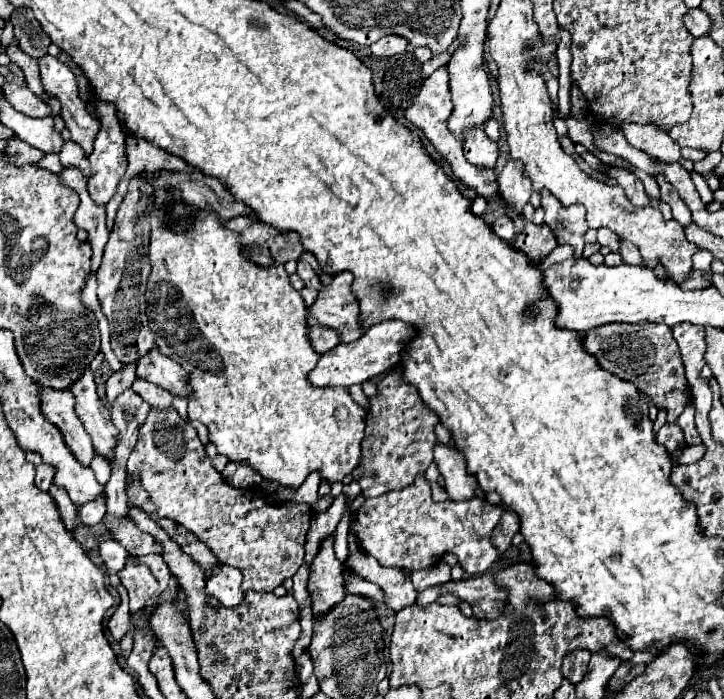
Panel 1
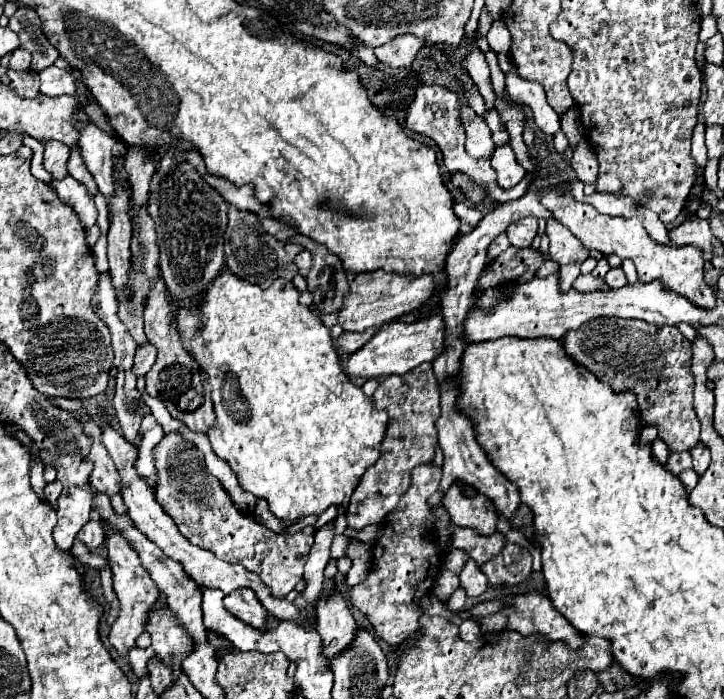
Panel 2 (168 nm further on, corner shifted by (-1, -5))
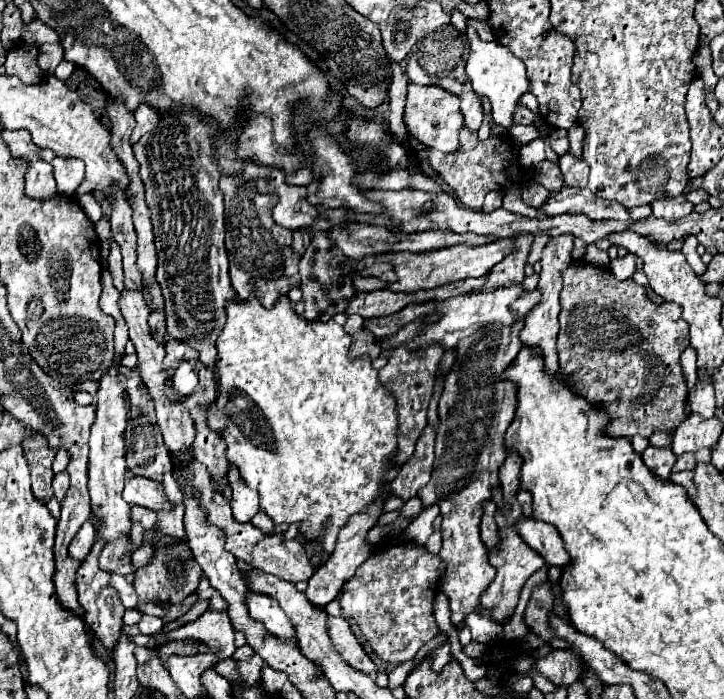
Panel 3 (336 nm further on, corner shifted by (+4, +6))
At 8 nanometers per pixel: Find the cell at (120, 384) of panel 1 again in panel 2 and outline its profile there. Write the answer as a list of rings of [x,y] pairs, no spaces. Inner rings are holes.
[[[146,341],[144,345],[138,347],[136,357],[134,357],[134,373],[136,373],[136,377],[148,373],[150,367],[154,365],[154,361],[156,361],[156,347]]]

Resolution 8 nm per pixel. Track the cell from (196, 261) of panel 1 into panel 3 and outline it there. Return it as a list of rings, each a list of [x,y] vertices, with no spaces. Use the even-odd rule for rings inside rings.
[[[251,292],[247,300],[227,300],[227,324],[221,330],[221,336],[217,338],[217,358],[215,358],[215,372],[217,372],[217,400],[215,406],[219,412],[227,416],[227,426],[223,430],[223,440],[227,444],[227,456],[233,466],[239,468],[245,484],[249,488],[255,488],[259,492],[261,508],[269,514],[269,518],[275,524],[281,522],[303,522],[301,532],[307,538],[325,538],[323,550],[333,552],[337,540],[337,530],[347,522],[349,516],[363,512],[379,494],[383,488],[383,482],[391,482],[397,476],[397,468],[389,462],[389,456],[397,450],[397,412],[395,412],[395,400],[393,396],[377,382],[377,370],[371,368],[371,360],[367,356],[361,356],[357,360],[351,360],[347,350],[351,344],[351,336],[343,330],[343,326],[335,324],[333,320],[321,322],[321,320],[305,320],[293,310],[293,304],[289,296],[279,296],[277,304],[273,304],[271,310],[263,308],[257,300],[257,294]]]

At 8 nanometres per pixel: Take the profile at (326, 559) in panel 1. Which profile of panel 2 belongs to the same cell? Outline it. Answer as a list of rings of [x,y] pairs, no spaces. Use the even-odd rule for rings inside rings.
[[[336,593],[326,601],[318,601],[316,613],[318,613],[316,631],[322,637],[324,655],[328,659],[332,659],[352,645],[358,625],[354,621],[342,593]]]

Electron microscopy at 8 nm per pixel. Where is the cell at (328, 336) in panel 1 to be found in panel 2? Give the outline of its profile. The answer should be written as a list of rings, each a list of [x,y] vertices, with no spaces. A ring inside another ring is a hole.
[[[368,329],[364,333],[348,333],[346,331],[340,339],[334,341],[334,345],[336,345],[336,349],[352,353],[352,351],[358,351],[358,347],[362,347],[362,343],[368,343],[368,339],[372,339],[374,333],[376,333],[376,329]]]

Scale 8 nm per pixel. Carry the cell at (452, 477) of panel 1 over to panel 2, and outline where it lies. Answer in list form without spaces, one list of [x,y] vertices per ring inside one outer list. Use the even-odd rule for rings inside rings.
[[[456,483],[450,487],[446,497],[442,499],[442,505],[446,507],[450,521],[458,527],[472,527],[478,531],[478,535],[494,535],[496,533],[496,521],[498,511],[490,499],[476,493],[476,497],[462,495],[462,487]]]

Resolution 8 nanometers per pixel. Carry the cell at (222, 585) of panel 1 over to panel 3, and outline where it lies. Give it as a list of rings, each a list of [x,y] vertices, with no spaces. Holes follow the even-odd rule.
[[[247,592],[245,604],[249,608],[249,616],[257,622],[263,622],[271,634],[281,636],[281,638],[293,638],[295,636],[293,624],[289,622],[289,618],[285,616],[285,612],[277,604],[277,600],[269,598],[265,594]]]

